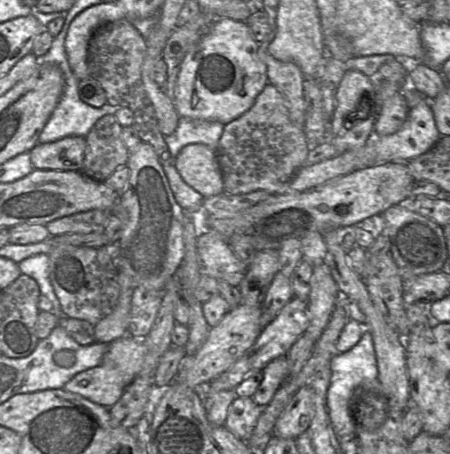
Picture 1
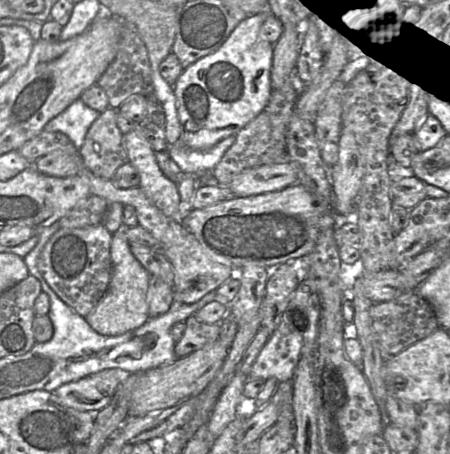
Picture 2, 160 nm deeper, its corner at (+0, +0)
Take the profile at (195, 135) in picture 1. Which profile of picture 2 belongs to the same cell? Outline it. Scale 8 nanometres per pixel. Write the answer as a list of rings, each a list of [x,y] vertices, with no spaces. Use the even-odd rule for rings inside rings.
[[[231,135],[207,150],[196,150],[177,143],[169,147],[168,153],[184,174],[197,176],[211,172],[235,139],[236,136]]]

